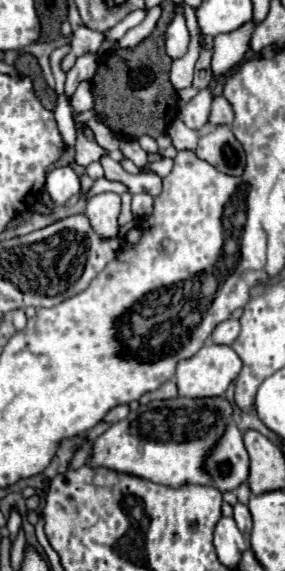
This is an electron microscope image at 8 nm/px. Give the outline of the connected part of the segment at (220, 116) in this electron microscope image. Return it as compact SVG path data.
M216 96L212 102L212 114L210 114L210 124L218 126L218 124L232 124L234 120L234 112L232 106L228 104L228 100L224 96Z

